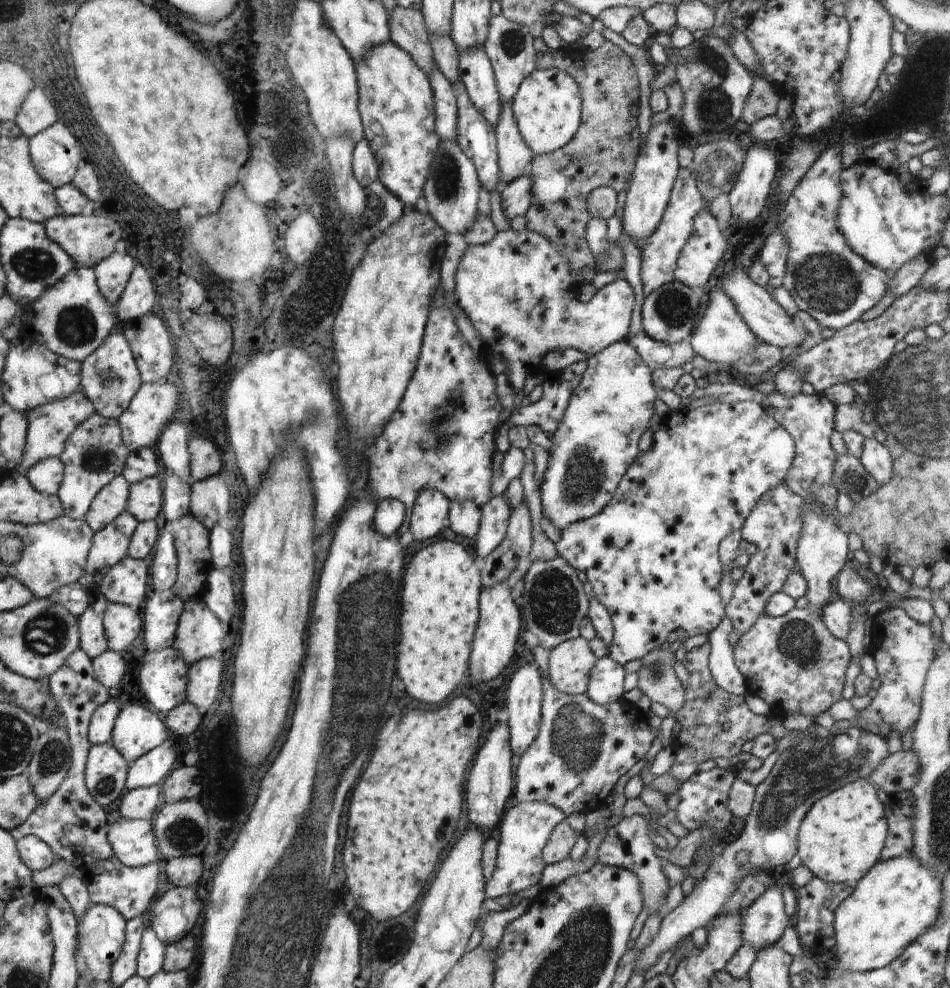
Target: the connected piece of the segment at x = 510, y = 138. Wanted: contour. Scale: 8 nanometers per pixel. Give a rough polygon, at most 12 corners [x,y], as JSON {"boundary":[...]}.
{"boundary":[[513,105],[495,126],[503,186],[530,176],[535,154],[524,142]]}

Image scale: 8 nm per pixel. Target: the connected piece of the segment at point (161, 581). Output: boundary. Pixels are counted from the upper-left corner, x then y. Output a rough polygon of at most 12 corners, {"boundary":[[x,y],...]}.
{"boundary":[[164,531],[152,559],[152,590],[172,589],[178,557]]}

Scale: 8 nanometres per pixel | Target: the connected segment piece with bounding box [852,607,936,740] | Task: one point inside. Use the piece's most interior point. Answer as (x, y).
(902, 648)

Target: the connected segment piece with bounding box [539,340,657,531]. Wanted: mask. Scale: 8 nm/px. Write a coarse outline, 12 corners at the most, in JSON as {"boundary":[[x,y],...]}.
{"boundary":[[626,340],[588,358],[539,486],[558,530],[598,515],[657,394]]}

